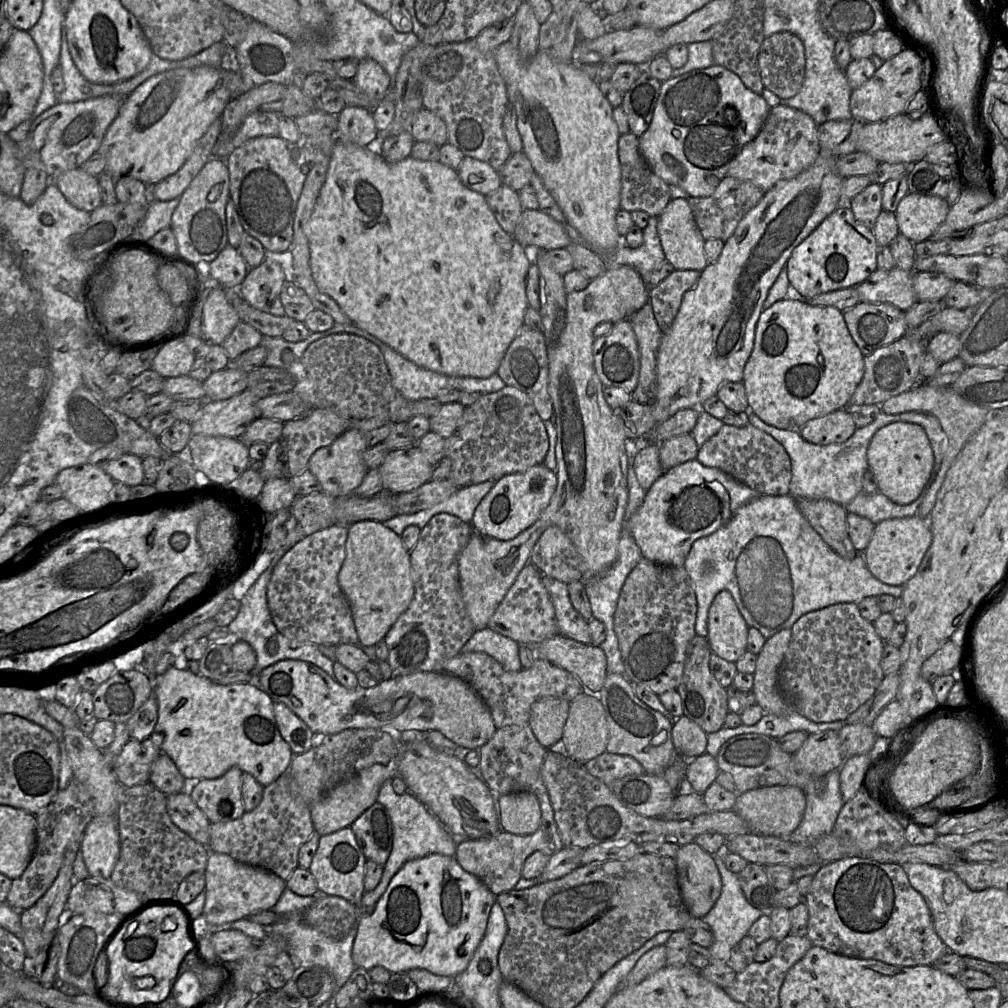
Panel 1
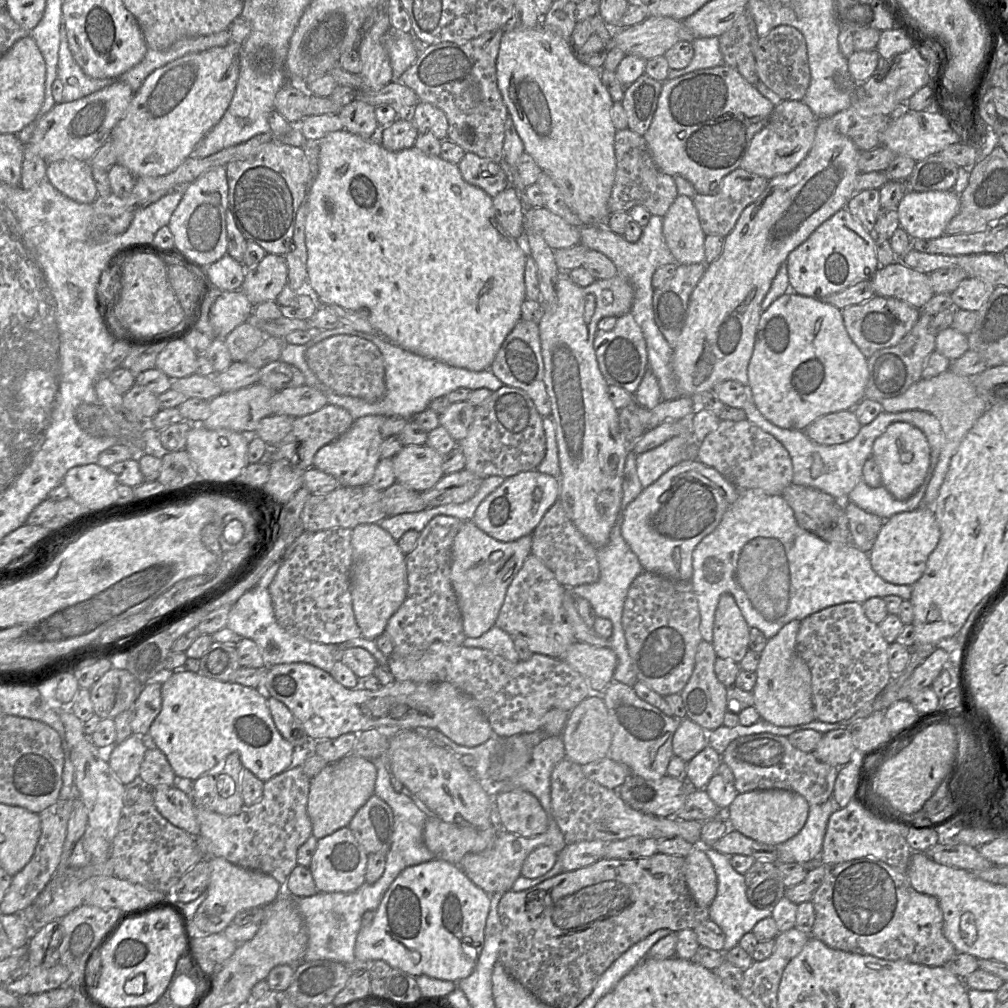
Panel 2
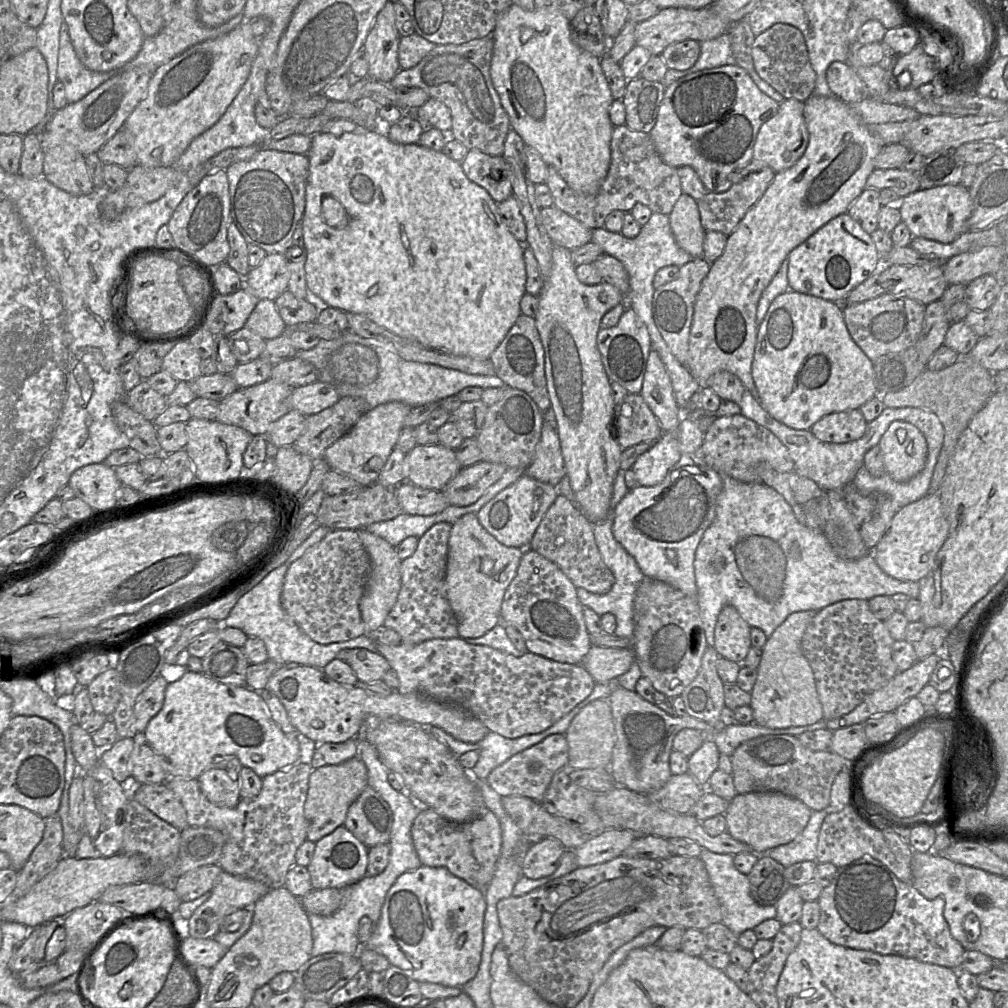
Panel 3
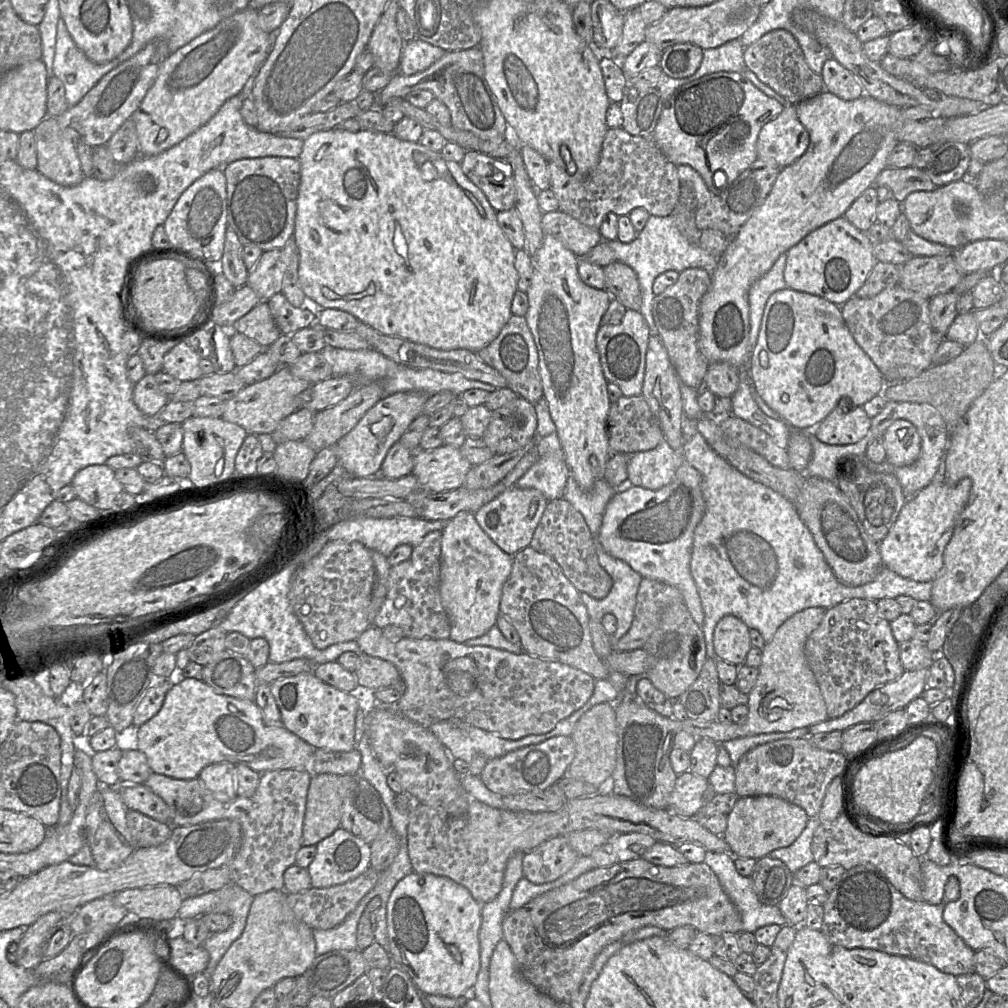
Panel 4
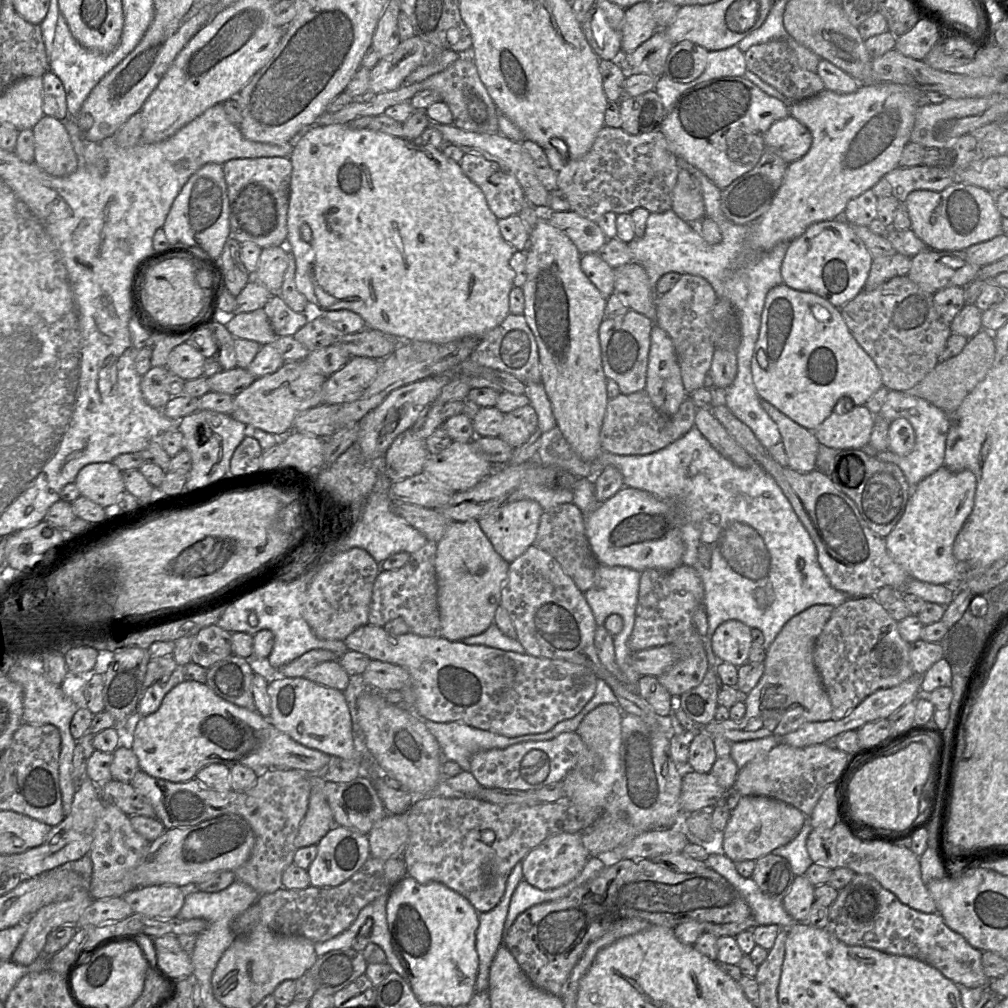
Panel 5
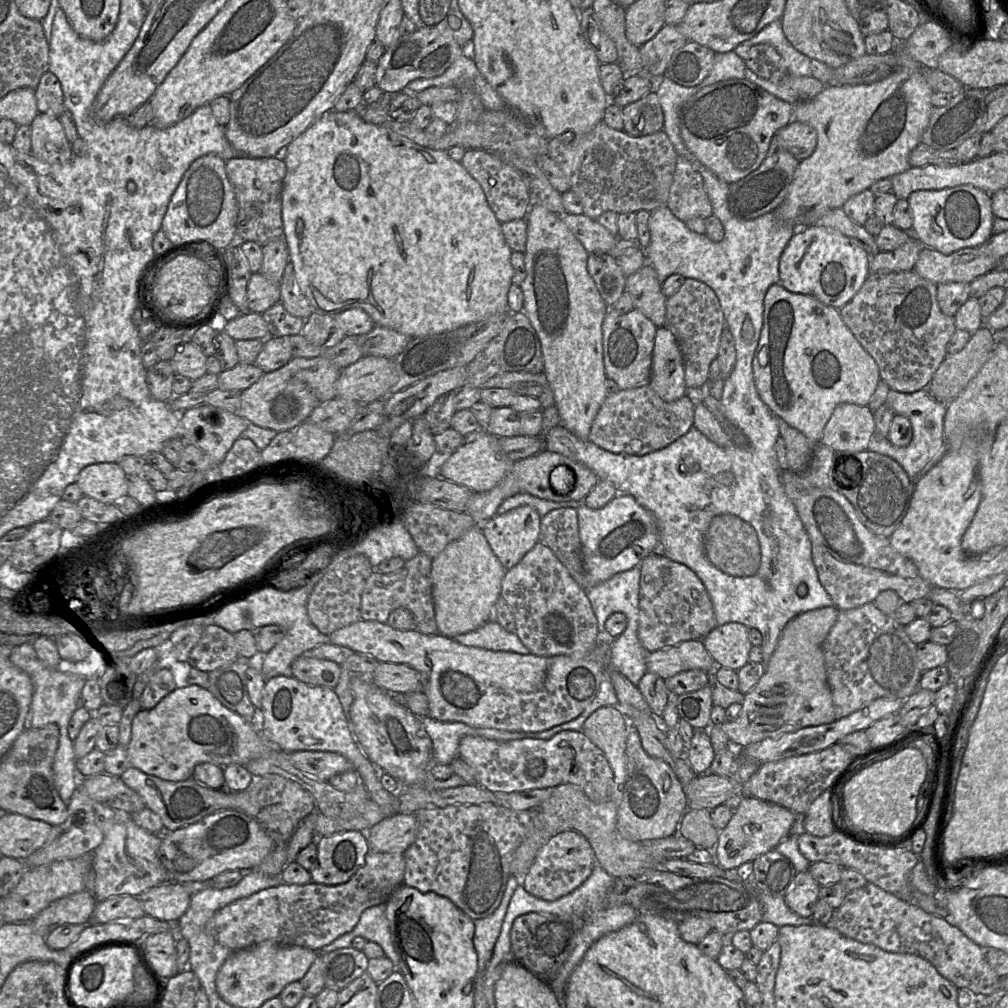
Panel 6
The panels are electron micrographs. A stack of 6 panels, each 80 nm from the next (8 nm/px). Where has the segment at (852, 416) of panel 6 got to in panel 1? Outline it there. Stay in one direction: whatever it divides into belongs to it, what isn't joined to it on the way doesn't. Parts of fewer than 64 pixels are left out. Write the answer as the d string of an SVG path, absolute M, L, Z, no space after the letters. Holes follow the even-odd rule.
M839 409L807 421L798 431L808 442L827 445L845 442L856 429L851 410Z

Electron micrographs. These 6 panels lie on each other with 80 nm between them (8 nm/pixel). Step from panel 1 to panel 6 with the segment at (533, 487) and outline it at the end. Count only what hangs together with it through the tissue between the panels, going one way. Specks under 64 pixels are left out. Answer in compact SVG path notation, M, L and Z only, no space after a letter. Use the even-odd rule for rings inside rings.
M524 505L495 514L478 526L502 566L509 570L539 542L540 522L539 513Z

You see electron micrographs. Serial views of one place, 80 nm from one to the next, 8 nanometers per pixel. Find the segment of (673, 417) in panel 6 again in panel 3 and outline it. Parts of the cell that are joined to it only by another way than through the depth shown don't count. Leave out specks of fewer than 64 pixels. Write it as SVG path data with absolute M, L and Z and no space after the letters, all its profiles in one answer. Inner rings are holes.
M627 394L614 408L613 433L621 448L656 442L664 433L640 394Z

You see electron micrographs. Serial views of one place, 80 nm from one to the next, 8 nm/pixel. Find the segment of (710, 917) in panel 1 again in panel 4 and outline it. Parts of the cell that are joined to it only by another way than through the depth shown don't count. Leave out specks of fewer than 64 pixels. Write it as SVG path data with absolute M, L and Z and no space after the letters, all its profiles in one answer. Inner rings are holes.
M706 851L704 862L715 873L722 888L739 910L743 932L754 933L767 925L786 924L777 905L766 905L759 901L751 876L744 877L737 872L735 856L729 851Z

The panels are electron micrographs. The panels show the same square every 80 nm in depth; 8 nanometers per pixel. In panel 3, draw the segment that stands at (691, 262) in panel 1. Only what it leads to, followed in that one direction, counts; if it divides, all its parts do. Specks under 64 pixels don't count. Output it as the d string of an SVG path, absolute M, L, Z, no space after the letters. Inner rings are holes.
M682 193L668 217L678 246L693 258L701 258L706 230L701 225L696 200Z

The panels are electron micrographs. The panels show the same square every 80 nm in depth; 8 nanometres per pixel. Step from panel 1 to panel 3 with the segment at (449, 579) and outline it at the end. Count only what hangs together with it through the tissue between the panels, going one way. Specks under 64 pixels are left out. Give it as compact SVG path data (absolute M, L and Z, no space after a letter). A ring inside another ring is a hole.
M448 522L434 524L419 538L415 552L401 561L401 588L383 626L395 630L404 644L459 637L457 619L446 597L446 565L451 528L452 524Z

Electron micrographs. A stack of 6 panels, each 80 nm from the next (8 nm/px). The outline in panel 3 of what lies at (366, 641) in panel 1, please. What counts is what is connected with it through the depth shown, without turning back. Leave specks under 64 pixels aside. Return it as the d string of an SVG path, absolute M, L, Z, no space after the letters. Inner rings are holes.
M355 529L367 551L371 561L370 576L365 585L364 593L359 602L362 620L366 626L366 633L376 633L383 627L384 621L396 603L401 588L401 559L395 547L385 539L363 529Z

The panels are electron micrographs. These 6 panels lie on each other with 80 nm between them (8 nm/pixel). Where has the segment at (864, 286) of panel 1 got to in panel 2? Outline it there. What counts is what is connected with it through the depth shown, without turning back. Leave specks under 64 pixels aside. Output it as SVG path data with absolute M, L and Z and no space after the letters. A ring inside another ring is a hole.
M897 260L880 266L870 279L875 296L892 297L922 308L934 295L929 275Z

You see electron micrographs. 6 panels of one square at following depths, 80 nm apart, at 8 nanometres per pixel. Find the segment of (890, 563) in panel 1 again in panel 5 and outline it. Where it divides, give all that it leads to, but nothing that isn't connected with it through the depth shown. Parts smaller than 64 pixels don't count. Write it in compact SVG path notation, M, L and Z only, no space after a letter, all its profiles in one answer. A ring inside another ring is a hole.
M945 466L914 487L901 518L885 537L891 557L912 579L937 585L967 581L960 579L963 569L953 556L953 543L973 509L975 492L976 477L970 470L955 473Z

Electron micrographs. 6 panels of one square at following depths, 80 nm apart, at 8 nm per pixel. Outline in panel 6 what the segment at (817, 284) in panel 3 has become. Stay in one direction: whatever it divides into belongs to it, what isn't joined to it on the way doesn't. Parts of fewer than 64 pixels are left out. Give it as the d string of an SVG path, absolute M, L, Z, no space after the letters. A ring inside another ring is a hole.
M797 227L779 260L779 283L794 293L812 295L822 303L841 309L863 285L870 255L839 231L822 227Z

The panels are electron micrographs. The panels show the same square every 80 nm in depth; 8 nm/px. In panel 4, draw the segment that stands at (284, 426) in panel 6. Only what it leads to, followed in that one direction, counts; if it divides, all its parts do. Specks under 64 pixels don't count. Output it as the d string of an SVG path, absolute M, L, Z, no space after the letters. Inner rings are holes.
M280 366L270 377L246 384L225 403L222 418L243 427L248 434L272 434L290 414L306 405L307 390L311 383L294 376L287 366Z

